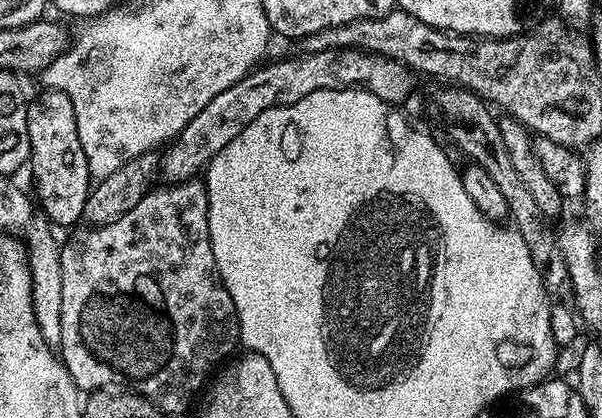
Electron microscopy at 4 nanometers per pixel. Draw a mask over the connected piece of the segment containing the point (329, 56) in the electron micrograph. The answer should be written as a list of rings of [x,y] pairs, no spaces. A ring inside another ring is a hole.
[[[332,48],[322,52],[292,55],[286,60],[277,60],[274,64],[262,63],[247,73],[239,82],[235,82],[235,86],[227,86],[223,94],[215,94],[215,98],[211,98],[211,102],[207,102],[207,106],[203,106],[203,110],[199,110],[199,114],[195,114],[195,118],[191,118],[191,122],[187,122],[183,131],[174,136],[168,147],[164,149],[165,156],[163,152],[163,159],[159,164],[160,175],[162,177],[165,175],[170,185],[182,184],[185,180],[194,179],[198,173],[209,167],[215,154],[219,154],[219,150],[223,150],[223,146],[227,146],[231,138],[243,134],[245,127],[255,118],[259,118],[263,110],[294,104],[299,102],[299,98],[307,98],[307,94],[315,94],[319,90],[360,86],[367,92],[375,93],[380,100],[390,106],[400,105],[400,100],[407,99],[413,92],[413,79],[415,79],[413,69],[405,67],[398,60],[388,60],[385,56],[375,56],[355,48]]]

